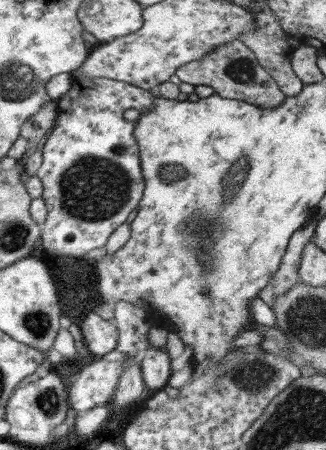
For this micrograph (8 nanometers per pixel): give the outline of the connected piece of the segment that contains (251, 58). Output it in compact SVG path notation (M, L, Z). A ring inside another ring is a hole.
M241 40L216 47L207 57L180 67L176 75L181 82L192 86L209 86L221 97L246 101L260 107L277 107L286 98L271 75L257 61L257 54Z

